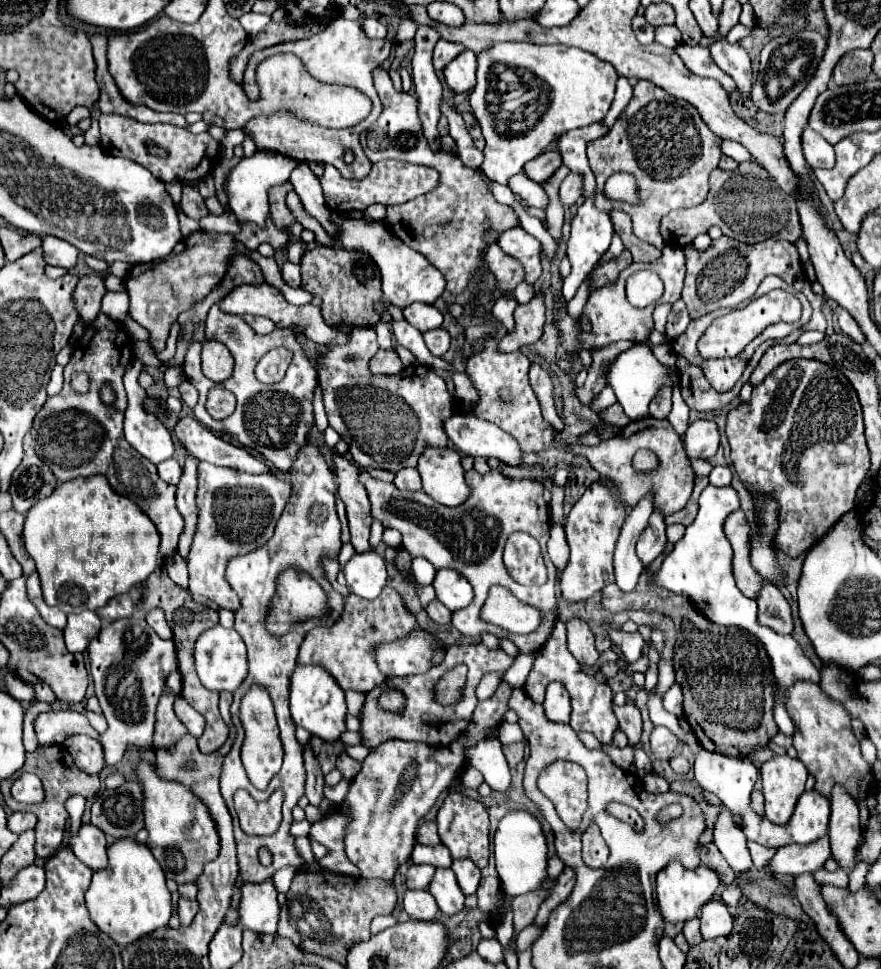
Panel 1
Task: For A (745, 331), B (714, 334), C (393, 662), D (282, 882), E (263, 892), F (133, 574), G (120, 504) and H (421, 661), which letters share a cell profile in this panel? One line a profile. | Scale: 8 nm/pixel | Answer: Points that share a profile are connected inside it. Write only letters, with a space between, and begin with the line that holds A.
A B
C H
D
E
F G

